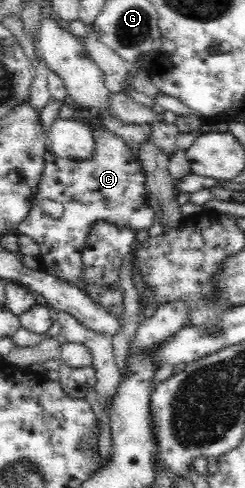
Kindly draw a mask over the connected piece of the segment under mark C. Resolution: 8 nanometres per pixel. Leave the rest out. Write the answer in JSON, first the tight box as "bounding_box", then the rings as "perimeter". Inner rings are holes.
{"bounding_box":[17,123,154,318],"perimeter":[[[100,123],[87,125],[92,132],[94,147],[90,157],[83,160],[63,160],[56,154],[48,151],[44,155],[44,173],[38,187],[38,193],[32,201],[32,209],[28,217],[18,225],[17,234],[30,236],[40,246],[40,257],[43,271],[52,274],[57,279],[68,281],[83,289],[89,297],[101,308],[118,318],[123,317],[123,297],[120,289],[114,290],[109,286],[108,290],[100,287],[84,286],[80,282],[82,247],[86,236],[97,221],[128,226],[136,231],[150,228],[154,219],[154,210],[148,202],[149,189],[146,185],[146,176],[143,165],[137,155],[126,141],[107,130]],[[44,199],[58,201],[64,206],[62,214],[58,218],[45,213],[40,207]]]}

